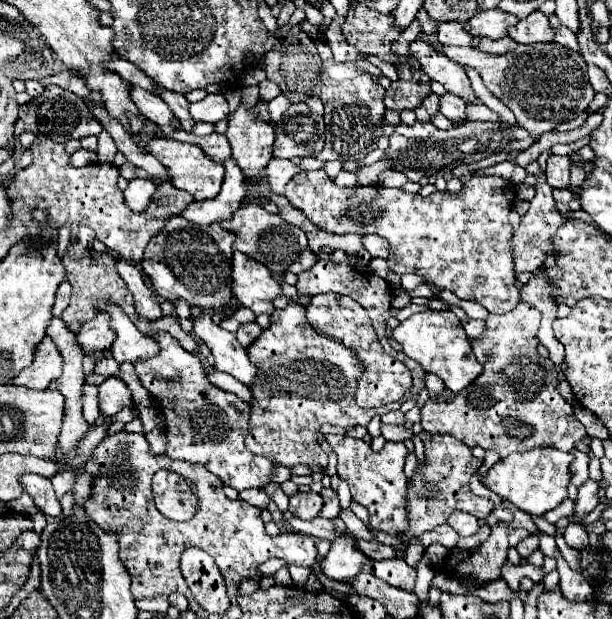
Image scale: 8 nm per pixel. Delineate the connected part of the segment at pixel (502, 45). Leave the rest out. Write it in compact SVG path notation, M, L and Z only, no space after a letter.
M504 36L504 38L500 38L500 40L482 38L480 44L478 44L478 48L484 50L484 52L488 52L488 54L506 54L506 52L510 52L514 46L516 46L516 42L514 42L510 36Z

